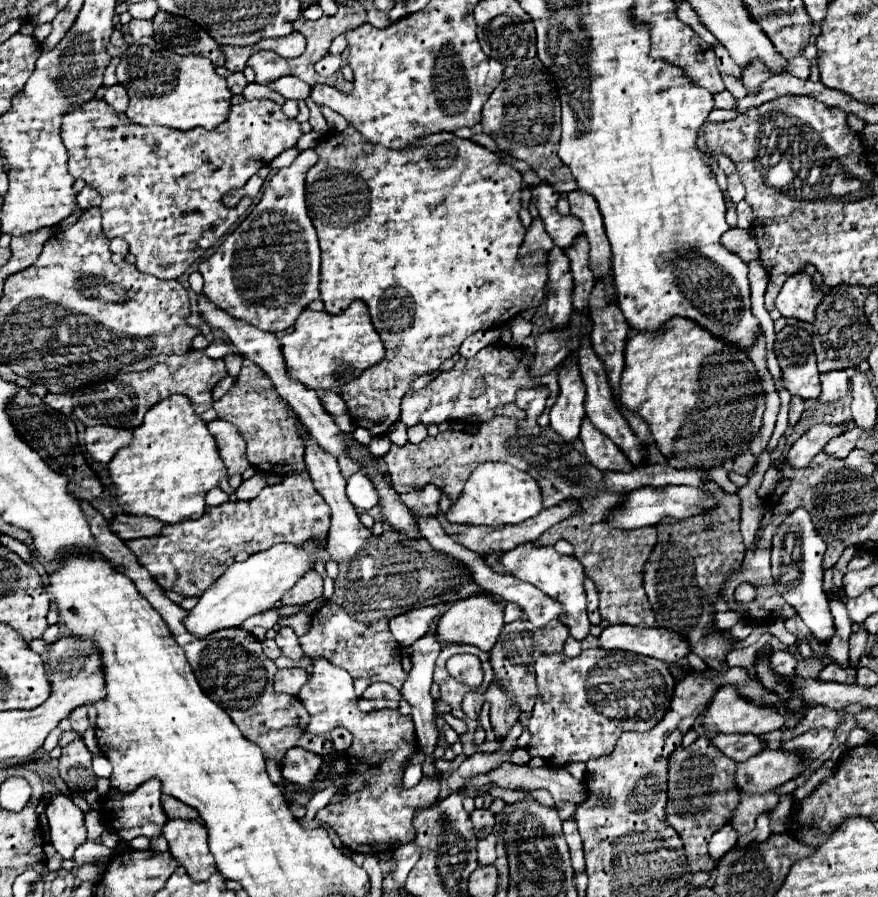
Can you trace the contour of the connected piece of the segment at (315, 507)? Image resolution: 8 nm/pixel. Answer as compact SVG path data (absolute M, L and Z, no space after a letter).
M303 470L285 476L281 484L265 486L255 500L235 500L219 506L207 506L199 520L169 524L159 538L127 540L127 546L139 558L139 564L145 566L151 576L163 584L163 588L183 596L201 596L205 588L209 588L229 568L239 552L255 554L271 548L277 542L303 544L309 538L317 538L321 544L325 544L329 518L331 510L327 502L317 494L309 474Z

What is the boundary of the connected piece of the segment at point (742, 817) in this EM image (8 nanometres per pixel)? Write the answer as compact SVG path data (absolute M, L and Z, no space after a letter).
M775 792L769 794L743 794L741 804L729 818L729 822L739 830L739 834L747 834L755 828L755 820L761 814L775 810L779 796Z

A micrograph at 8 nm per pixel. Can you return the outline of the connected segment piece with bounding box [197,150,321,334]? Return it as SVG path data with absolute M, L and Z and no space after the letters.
M303 150L295 162L287 168L281 168L265 186L263 196L259 204L253 208L253 212L233 230L227 234L219 250L203 260L199 264L199 272L205 280L203 294L219 308L223 308L233 318L245 320L247 324L259 328L259 330L273 330L283 332L289 326L295 324L297 316L309 306L309 302L319 298L319 268L321 268L321 256L319 256L319 242L315 228L307 214L307 204L303 202L305 192L305 174L307 170L317 162L315 150Z

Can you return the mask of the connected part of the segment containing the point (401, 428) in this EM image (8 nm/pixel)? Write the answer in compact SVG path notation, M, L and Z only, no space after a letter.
M397 421L388 433L388 437L393 444L404 446L408 442L406 426L401 421Z

